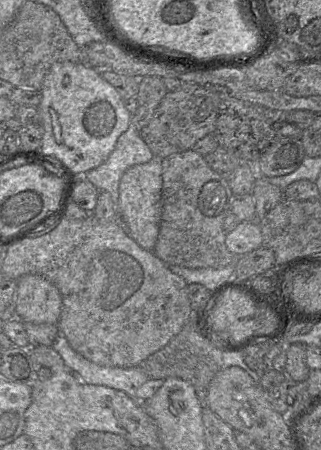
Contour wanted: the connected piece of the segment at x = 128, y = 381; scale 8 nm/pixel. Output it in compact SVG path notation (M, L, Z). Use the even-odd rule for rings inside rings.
M60 330L52 348L61 355L67 369L78 372L80 380L90 385L123 391L135 398L137 389L150 380L138 367L104 366L86 359L70 346Z

